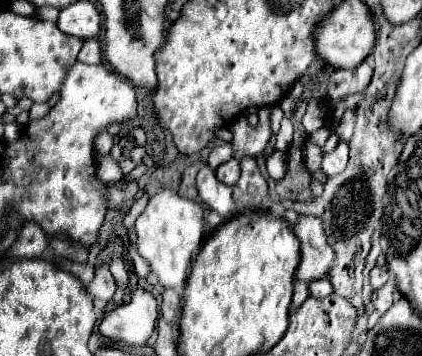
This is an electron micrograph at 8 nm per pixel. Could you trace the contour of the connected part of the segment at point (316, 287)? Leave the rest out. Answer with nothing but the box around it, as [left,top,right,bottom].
[309,278,333,298]

